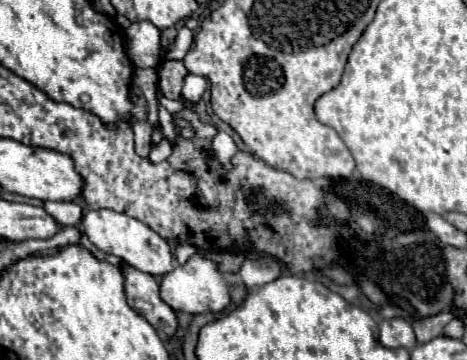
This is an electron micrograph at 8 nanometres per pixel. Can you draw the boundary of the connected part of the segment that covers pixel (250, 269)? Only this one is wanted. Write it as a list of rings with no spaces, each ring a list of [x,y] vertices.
[[[260,258],[260,260],[244,260],[238,270],[238,278],[246,288],[256,288],[276,280],[282,274],[282,266],[274,258]]]

